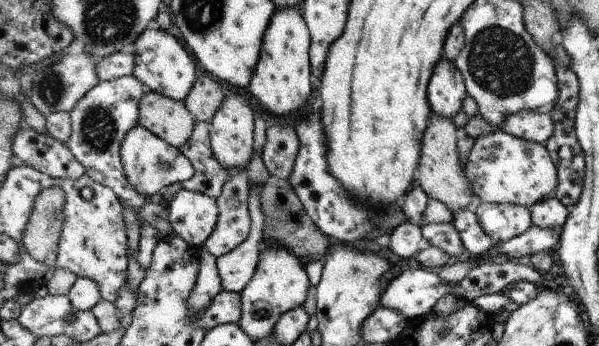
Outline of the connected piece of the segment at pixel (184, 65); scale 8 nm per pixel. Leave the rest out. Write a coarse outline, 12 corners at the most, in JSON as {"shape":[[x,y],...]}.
{"shape":[[152,26],[130,49],[133,75],[179,102],[196,65],[170,33]]}

